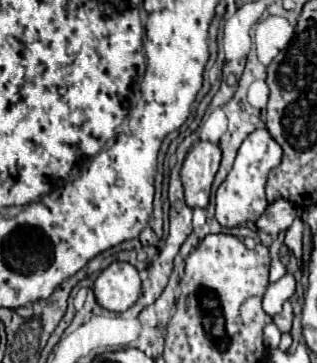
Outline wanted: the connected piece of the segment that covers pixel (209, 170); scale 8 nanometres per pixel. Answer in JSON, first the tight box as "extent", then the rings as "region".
{"extent":[181,142,221,208],"region":[[[197,142],[187,154],[181,168],[181,182],[185,190],[185,202],[191,208],[205,208],[209,204],[209,192],[217,174],[221,150],[211,142]]]}

